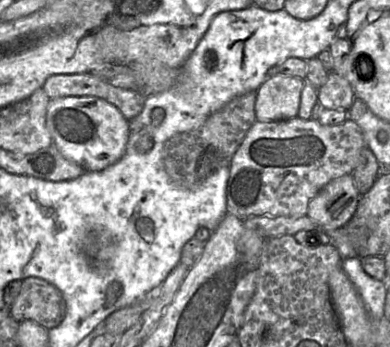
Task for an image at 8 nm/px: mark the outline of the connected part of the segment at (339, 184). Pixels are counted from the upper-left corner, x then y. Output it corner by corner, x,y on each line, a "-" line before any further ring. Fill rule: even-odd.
352,174
330,181
309,203
307,215
324,227
338,229
354,216
361,195

